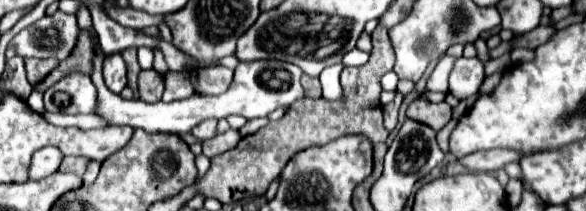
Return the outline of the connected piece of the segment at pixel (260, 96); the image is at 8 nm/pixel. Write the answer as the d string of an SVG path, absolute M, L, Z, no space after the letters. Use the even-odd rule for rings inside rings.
M98 48L92 58L92 82L98 92L98 104L96 104L96 116L100 116L108 126L132 126L142 128L146 132L172 132L172 134L184 134L190 132L198 122L206 118L228 118L230 114L238 114L244 118L260 118L268 116L272 110L280 106L290 106L292 102L304 98L304 88L300 84L302 70L294 64L282 62L282 60L254 60L254 62L240 62L234 70L234 80L230 88L220 96L202 96L194 94L184 100L176 102L142 102L142 100L124 100L120 94L114 94L106 88L102 80L102 62L104 52Z

